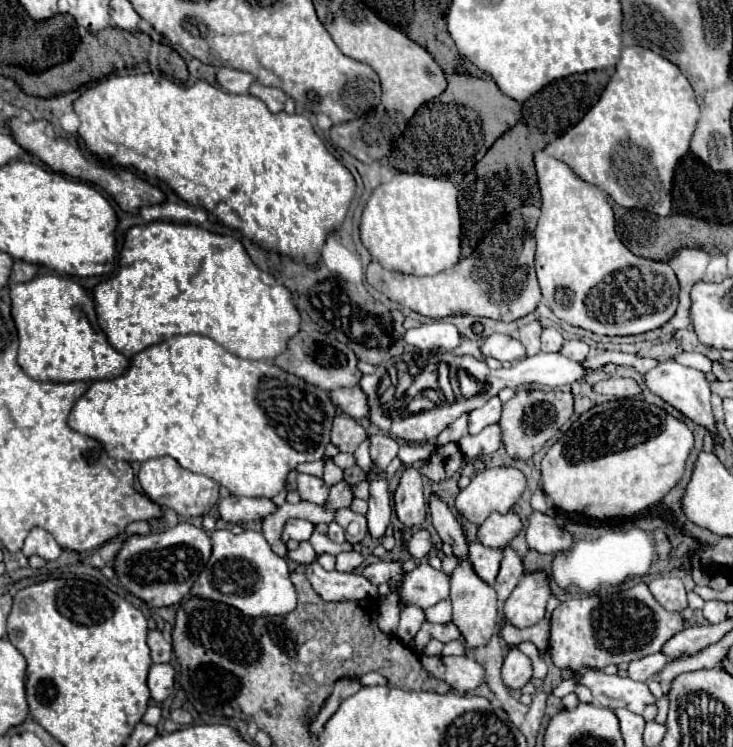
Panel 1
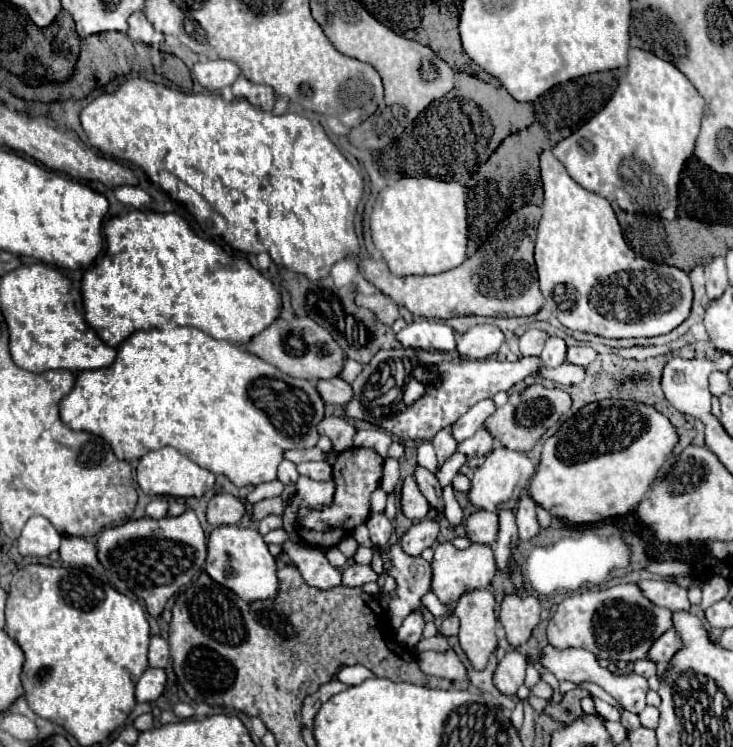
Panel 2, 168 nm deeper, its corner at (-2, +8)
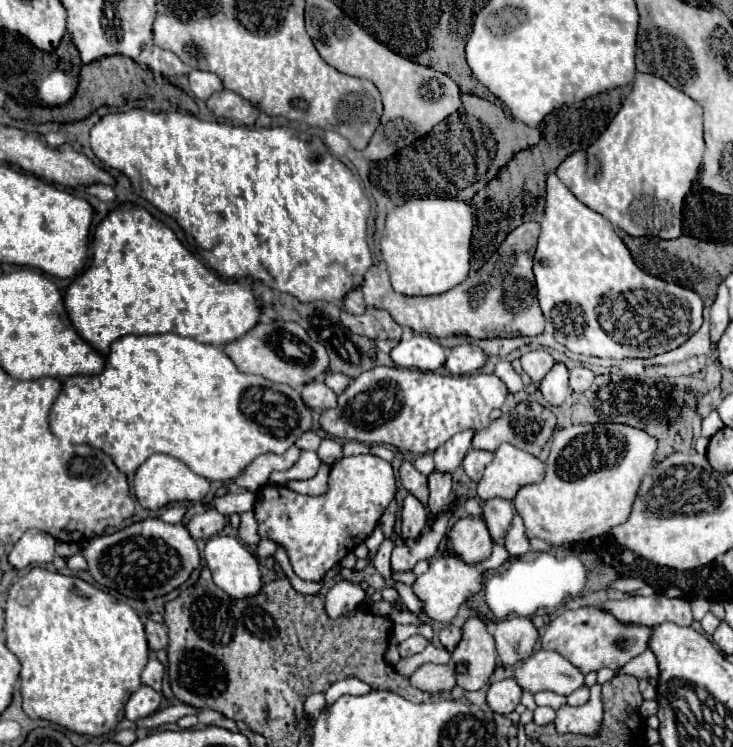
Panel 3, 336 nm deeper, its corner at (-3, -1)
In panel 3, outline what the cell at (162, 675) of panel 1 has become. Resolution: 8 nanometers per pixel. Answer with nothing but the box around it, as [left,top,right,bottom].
[124,685,162,721]

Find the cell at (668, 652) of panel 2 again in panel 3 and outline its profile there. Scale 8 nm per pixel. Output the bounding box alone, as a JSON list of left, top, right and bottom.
[616,649,658,681]

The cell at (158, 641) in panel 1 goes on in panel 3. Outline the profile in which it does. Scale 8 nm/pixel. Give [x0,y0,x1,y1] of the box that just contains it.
[142,657,164,691]

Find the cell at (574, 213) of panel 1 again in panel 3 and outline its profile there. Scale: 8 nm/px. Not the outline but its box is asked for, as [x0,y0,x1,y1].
[534,173,702,359]

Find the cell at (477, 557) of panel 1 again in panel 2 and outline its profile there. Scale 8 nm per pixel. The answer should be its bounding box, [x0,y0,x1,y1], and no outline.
[433,542,497,604]

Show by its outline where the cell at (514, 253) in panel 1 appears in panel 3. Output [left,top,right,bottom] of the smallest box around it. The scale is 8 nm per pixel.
[362,223,546,339]

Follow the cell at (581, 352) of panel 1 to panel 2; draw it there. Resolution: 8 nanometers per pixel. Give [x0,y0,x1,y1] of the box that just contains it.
[567,344,597,366]

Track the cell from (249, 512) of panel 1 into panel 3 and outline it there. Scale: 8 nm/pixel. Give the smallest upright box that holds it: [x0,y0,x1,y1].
[186,509,226,539]

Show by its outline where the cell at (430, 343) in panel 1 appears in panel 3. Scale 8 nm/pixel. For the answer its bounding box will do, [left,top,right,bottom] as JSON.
[392,335,446,371]

